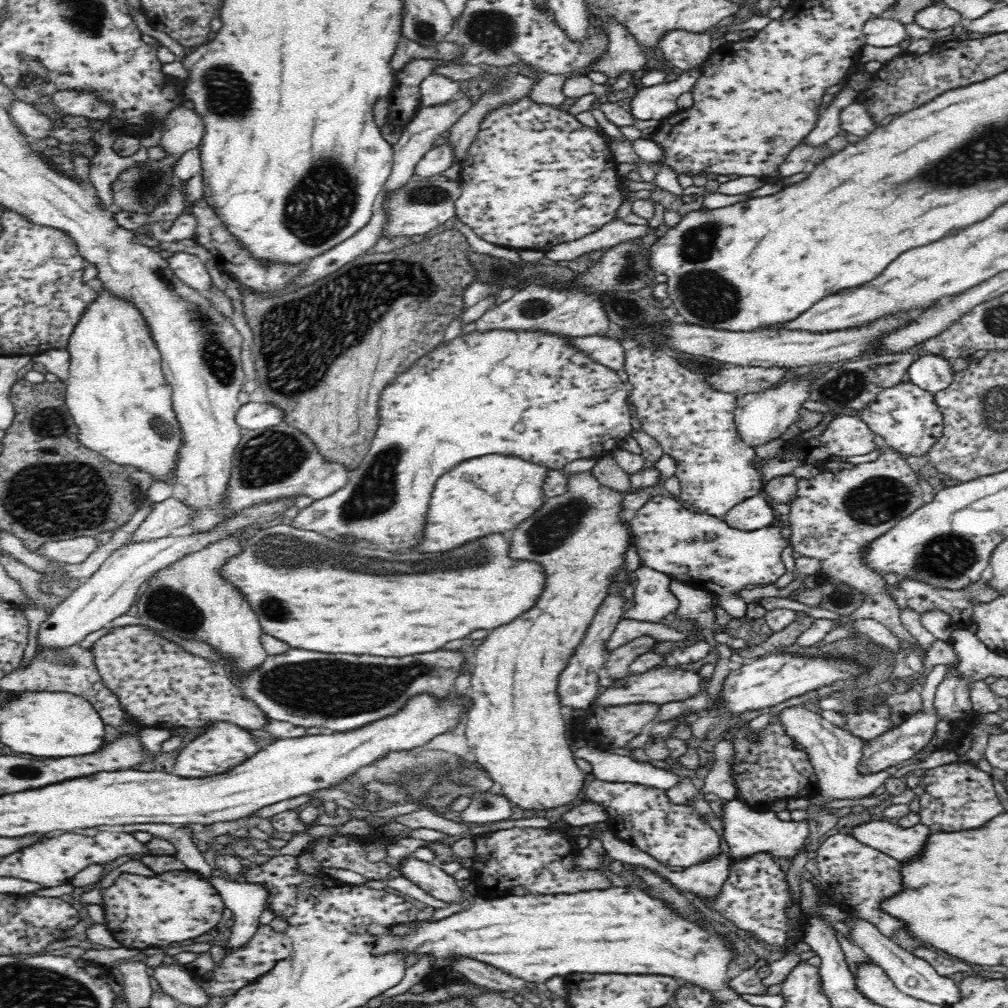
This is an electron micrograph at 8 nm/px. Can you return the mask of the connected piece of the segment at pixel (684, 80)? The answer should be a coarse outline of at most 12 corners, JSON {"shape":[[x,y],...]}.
{"shape":[[700,68],[677,80],[638,90],[631,114],[638,120],[668,119],[676,102],[692,92]]}

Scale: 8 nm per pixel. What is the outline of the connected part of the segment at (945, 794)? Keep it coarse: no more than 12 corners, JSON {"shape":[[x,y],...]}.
{"shape":[[970,761],[925,770],[919,820],[978,830],[1004,812]]}

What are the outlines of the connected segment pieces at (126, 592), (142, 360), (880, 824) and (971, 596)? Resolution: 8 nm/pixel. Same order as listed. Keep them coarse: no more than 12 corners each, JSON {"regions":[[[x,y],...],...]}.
{"regions":[[[294,498],[239,510],[210,534],[126,544],[41,626],[62,648],[128,613],[143,583],[186,553],[278,518]],[[96,286],[65,348],[78,442],[173,481],[181,432],[132,299]],[[880,818],[852,827],[848,837],[914,862],[934,832],[902,830]],[[908,576],[886,594],[921,618],[943,612],[950,626],[972,625],[978,604],[1002,596],[981,578],[960,590]]]}

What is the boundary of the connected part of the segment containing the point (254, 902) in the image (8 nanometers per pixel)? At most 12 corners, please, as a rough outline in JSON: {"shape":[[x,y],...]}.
{"shape":[[220,876],[207,881],[218,889],[234,916],[224,945],[248,946],[264,912],[261,886]]}

